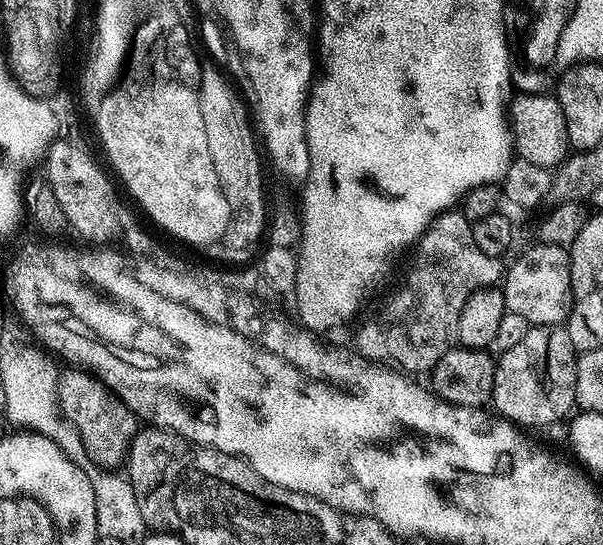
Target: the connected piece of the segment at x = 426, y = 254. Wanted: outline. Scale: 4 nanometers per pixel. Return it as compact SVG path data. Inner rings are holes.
M460 211L440 214L416 242L412 255L404 286L385 303L381 313L361 323L355 348L359 356L369 361L417 375L427 374L446 351L454 348L460 335L458 319L462 319L466 299L474 291L493 288L503 278L506 265L501 258L486 255L474 243L472 221Z

